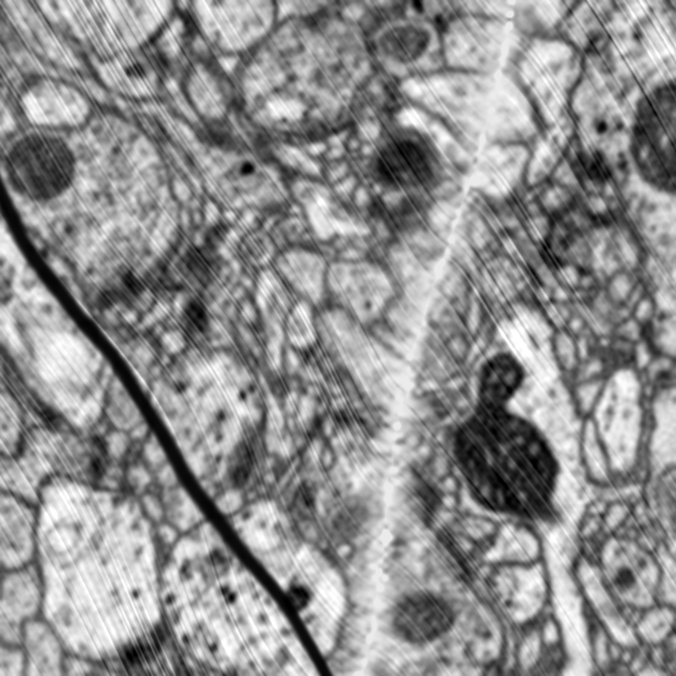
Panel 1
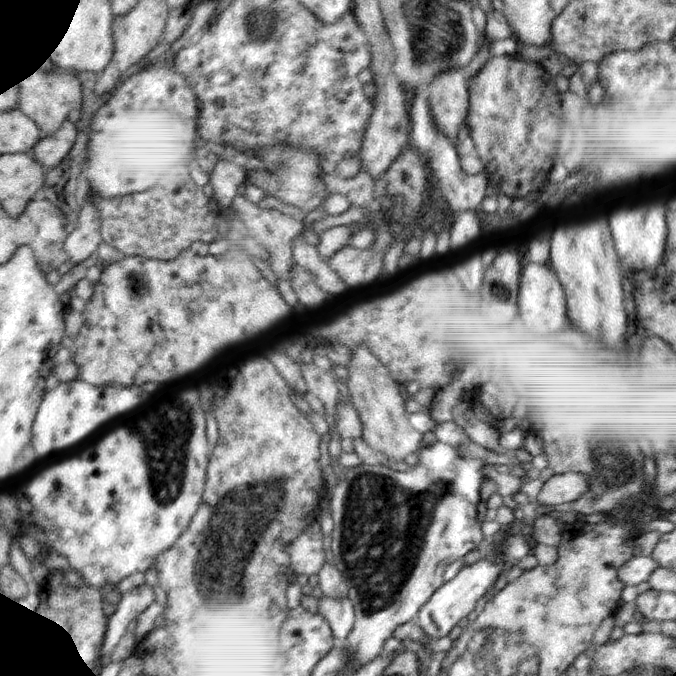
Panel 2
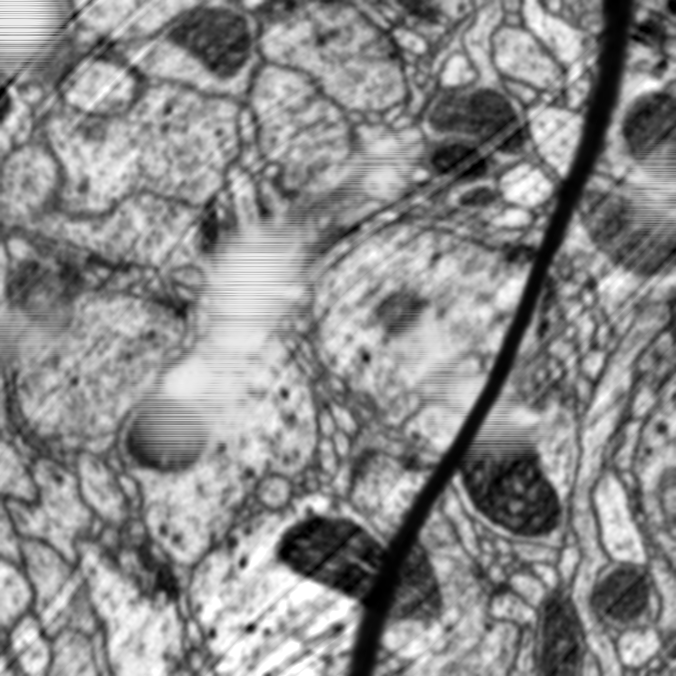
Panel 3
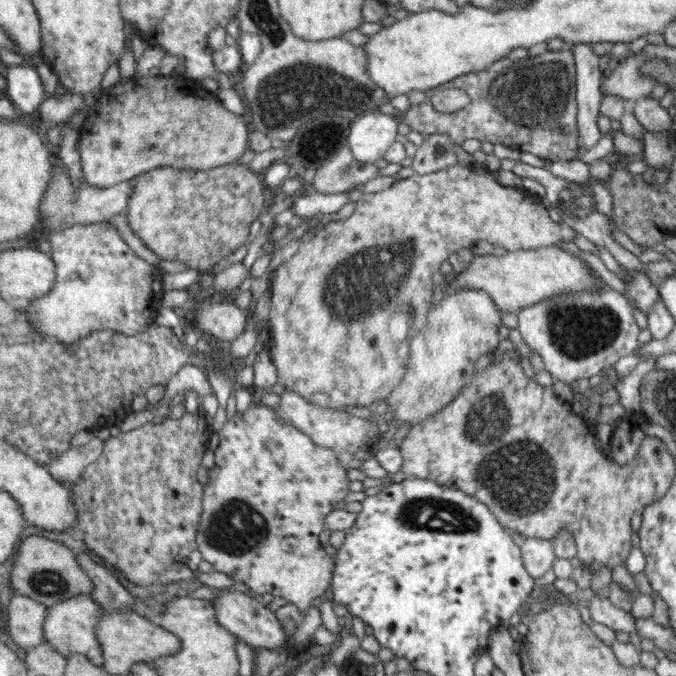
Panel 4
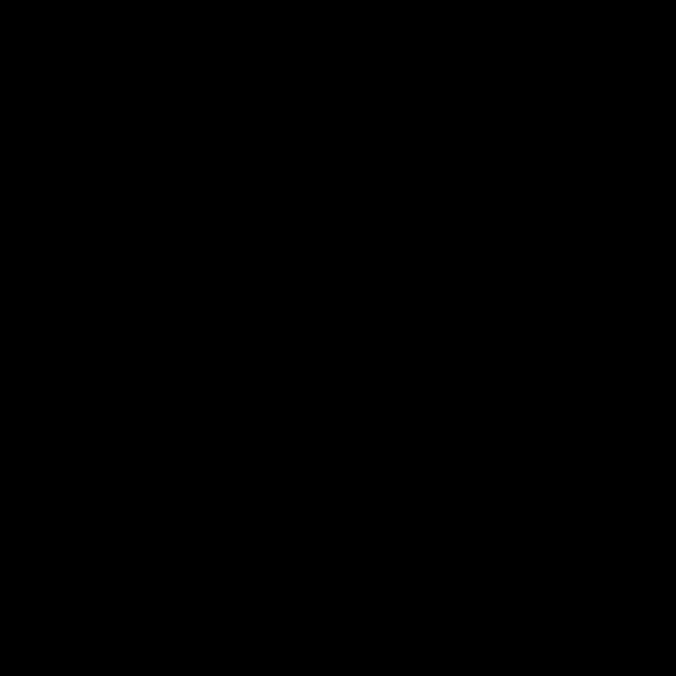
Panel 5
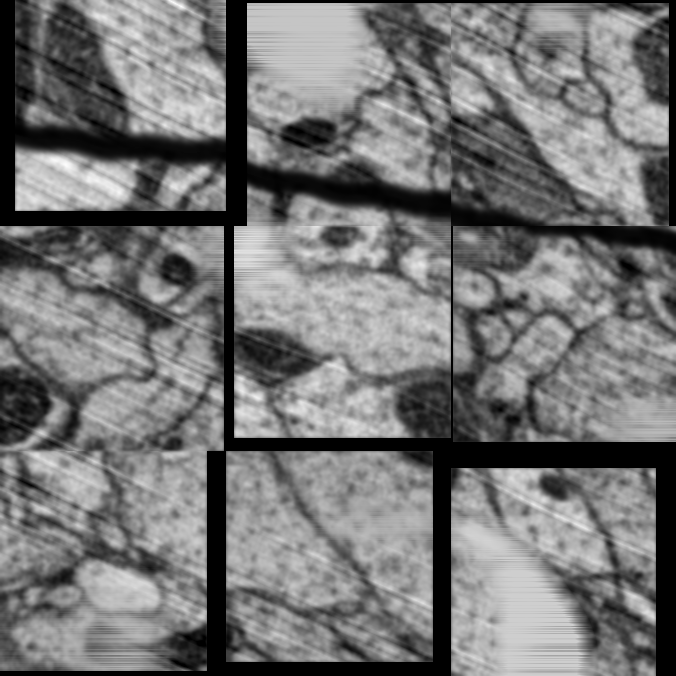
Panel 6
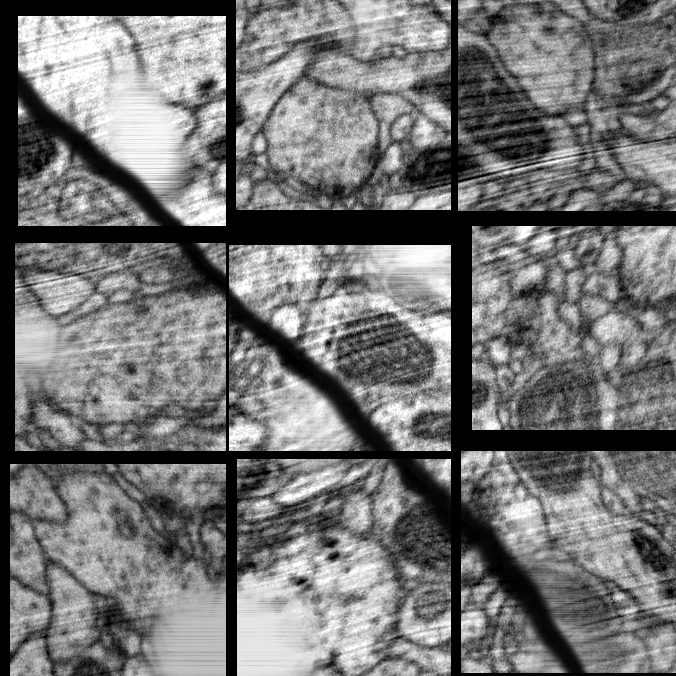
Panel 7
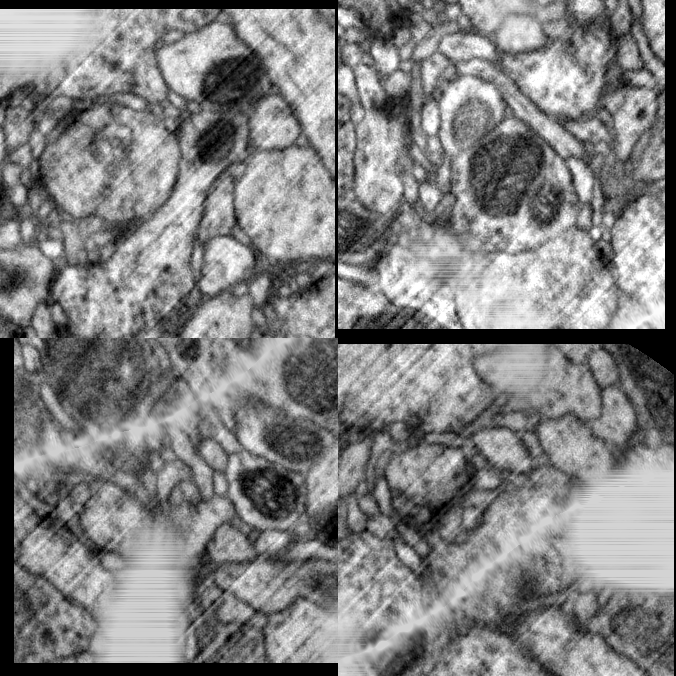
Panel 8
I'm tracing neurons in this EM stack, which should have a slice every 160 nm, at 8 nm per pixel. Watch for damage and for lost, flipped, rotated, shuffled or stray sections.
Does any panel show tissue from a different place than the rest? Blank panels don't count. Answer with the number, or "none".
6

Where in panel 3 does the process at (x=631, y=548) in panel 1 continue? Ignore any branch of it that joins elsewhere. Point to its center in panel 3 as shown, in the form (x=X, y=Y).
(x=623, y=597)

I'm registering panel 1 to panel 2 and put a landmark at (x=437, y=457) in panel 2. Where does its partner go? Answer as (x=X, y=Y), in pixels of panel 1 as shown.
(x=497, y=371)

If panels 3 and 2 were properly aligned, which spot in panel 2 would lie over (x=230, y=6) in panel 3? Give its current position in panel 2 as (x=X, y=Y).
(x=474, y=25)

